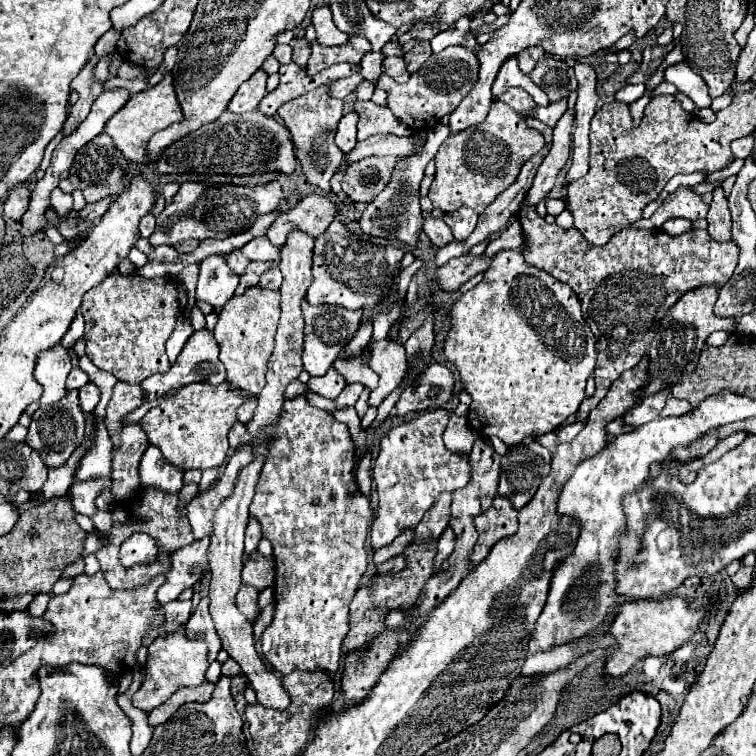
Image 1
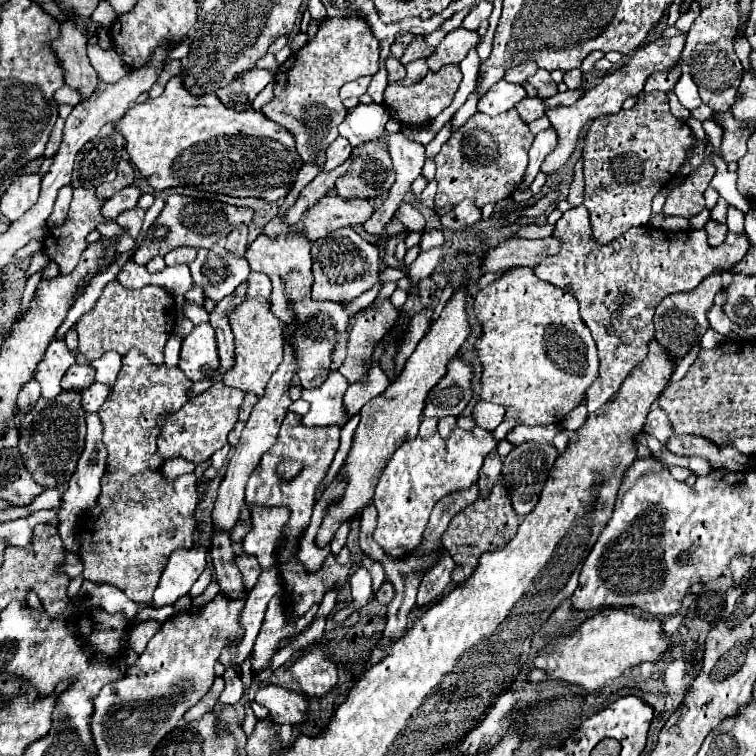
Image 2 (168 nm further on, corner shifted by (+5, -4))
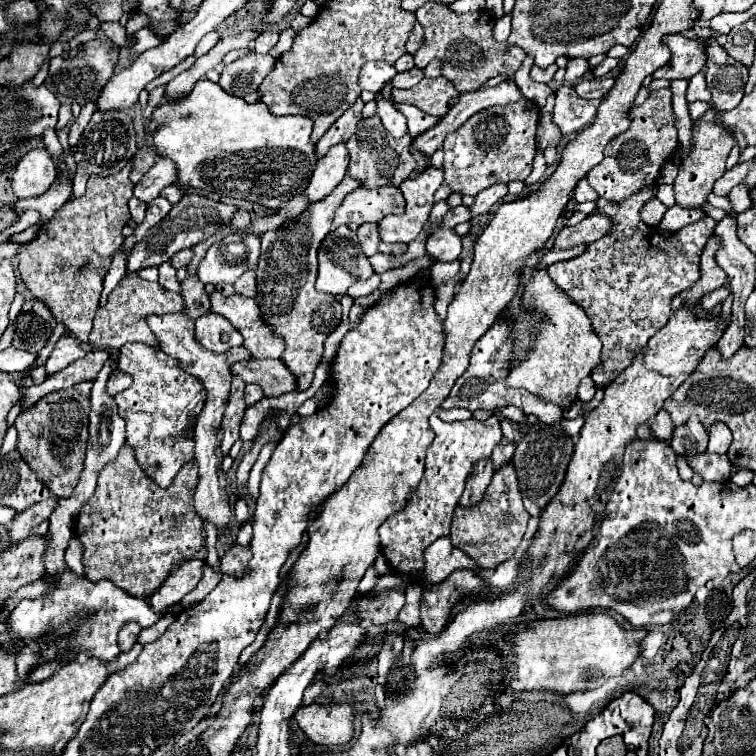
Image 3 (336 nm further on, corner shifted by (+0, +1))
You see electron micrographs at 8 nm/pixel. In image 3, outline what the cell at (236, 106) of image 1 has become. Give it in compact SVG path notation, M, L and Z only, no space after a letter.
M251 51L245 57L235 59L233 63L225 65L219 85L237 97L245 97L251 91L257 91L265 75L275 67L275 59L271 55L259 55Z

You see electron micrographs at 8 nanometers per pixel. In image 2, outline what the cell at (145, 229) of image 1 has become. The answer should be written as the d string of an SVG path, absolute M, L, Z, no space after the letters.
M140 208L126 210L126 212L122 212L122 214L118 216L116 222L118 222L120 226L128 228L128 234L130 234L132 238L138 238L138 234L140 234L140 230L142 230L142 222L144 222L144 212L142 212Z

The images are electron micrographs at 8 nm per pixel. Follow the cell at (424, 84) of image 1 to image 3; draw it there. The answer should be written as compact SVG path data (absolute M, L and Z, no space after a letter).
M425 77L413 89L393 89L391 95L395 103L413 105L423 113L441 119L447 111L449 99L457 95L457 89L445 77L435 77L435 79Z

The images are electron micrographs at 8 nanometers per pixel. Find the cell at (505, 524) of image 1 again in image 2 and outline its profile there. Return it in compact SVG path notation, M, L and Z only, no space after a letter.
M494 488L488 498L476 500L474 504L470 504L468 508L458 512L450 520L450 526L442 534L442 546L448 548L448 552L456 564L474 568L476 560L482 552L502 550L508 544L508 540L512 540L516 536L518 524L520 524L520 516L512 510L510 498L502 490Z

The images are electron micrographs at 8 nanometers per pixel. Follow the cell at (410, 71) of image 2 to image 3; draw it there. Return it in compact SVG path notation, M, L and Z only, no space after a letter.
M413 67L413 69L407 71L407 73L397 73L397 75L393 77L393 81L391 81L391 87L395 87L395 89L411 89L411 87L415 87L421 79L423 79L423 71L417 69L417 67Z

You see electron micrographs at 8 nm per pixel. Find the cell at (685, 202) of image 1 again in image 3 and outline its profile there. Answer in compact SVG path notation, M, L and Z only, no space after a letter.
M695 121L693 123L693 147L691 153L681 161L679 173L673 181L673 191L675 191L675 201L679 207L699 207L705 203L707 195L713 189L713 183L725 173L725 161L733 149L735 141L733 137L719 125L709 123L709 121Z

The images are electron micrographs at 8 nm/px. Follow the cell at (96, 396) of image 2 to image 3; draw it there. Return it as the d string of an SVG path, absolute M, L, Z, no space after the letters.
M117 369L117 371L111 375L111 379L109 379L109 393L111 393L111 395L117 395L117 393L125 391L131 383L133 383L133 379L131 379L127 373L123 373L123 371Z

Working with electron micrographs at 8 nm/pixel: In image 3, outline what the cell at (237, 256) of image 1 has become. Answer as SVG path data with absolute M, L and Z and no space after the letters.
M235 209L235 213L233 213L233 217L231 217L231 223L243 233L245 231L245 227L249 225L249 213L245 211L245 209Z

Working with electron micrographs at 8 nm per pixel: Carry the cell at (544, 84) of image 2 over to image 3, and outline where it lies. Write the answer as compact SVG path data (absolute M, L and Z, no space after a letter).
M533 65L533 69L531 69L529 75L531 75L531 79L537 81L537 83L549 83L549 81L553 79L555 71L557 71L557 65L549 65L547 69L541 69L541 67Z

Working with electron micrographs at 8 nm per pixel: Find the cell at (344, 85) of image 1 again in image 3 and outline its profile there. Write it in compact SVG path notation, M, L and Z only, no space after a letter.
M369 61L363 69L361 69L361 77L359 77L359 85L361 89L367 89L367 91L381 91L383 85L387 81L391 81L393 77L397 75L397 69L387 63L387 61Z

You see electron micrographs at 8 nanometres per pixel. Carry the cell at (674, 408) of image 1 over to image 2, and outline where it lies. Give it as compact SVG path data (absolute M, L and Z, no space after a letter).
M658 404L652 406L652 410L650 410L650 414L648 414L648 420L646 420L646 424L644 424L644 430L650 432L652 436L656 436L662 444L674 434L674 428L672 428L666 412L664 412L662 408L658 408Z

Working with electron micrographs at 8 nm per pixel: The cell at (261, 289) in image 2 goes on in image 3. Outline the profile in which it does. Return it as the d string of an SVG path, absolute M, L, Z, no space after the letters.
M249 269L249 271L245 271L235 283L233 283L233 289L235 289L235 293L239 293L239 295L243 295L243 297L255 297L255 271L253 269Z

